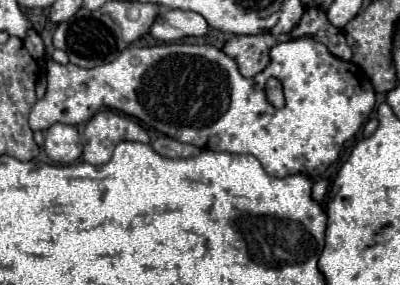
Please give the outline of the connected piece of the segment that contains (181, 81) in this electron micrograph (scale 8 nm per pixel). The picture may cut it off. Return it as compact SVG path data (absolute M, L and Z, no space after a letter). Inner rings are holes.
M311 37L291 39L277 43L271 49L269 65L255 77L243 77L237 63L213 45L189 45L189 43L165 43L155 47L127 47L115 61L83 69L77 65L59 65L53 59L47 61L47 95L37 101L29 113L29 125L33 131L45 131L53 123L79 125L89 121L101 107L117 109L125 115L137 117L157 131L201 149L251 153L259 159L263 169L273 177L289 175L321 175L333 161L337 161L341 147L351 139L361 123L369 117L375 105L375 91L369 77L363 71L343 59L333 57L327 47ZM269 77L277 77L285 89L287 107L275 109L269 105L263 89Z

